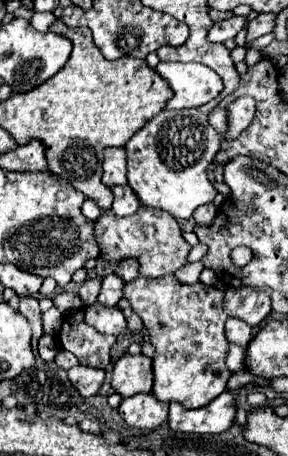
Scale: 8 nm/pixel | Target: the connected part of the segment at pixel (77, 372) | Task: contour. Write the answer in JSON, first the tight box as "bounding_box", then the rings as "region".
{"bounding_box":[69,366,105,398],"region":[[[75,366],[71,368],[69,372],[69,380],[71,384],[79,390],[81,396],[89,398],[89,396],[95,396],[103,384],[103,378],[105,378],[105,372],[99,370],[99,368],[89,368],[89,366]]]}

